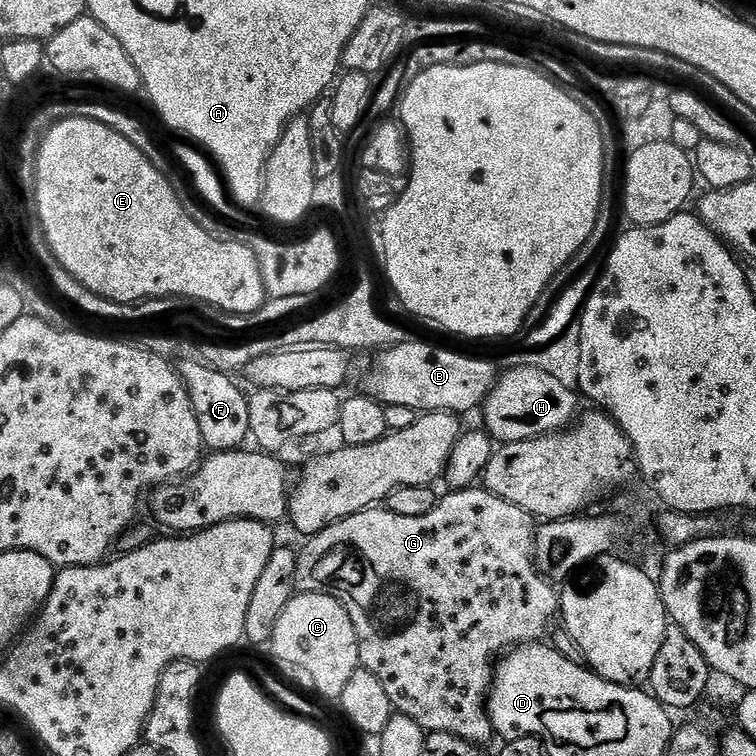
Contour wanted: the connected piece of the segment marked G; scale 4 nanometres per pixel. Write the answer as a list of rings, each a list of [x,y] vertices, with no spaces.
[[[480,486],[463,488],[460,491],[452,490],[447,494],[449,496],[441,495],[434,510],[430,510],[430,514],[422,514],[422,518],[406,518],[403,514],[388,511],[387,507],[373,506],[350,518],[334,522],[318,534],[307,537],[303,541],[304,549],[301,547],[296,554],[298,566],[294,570],[294,588],[297,593],[325,592],[330,594],[330,598],[342,602],[358,634],[360,667],[370,670],[370,674],[378,678],[378,683],[386,690],[393,709],[399,715],[414,718],[414,722],[418,722],[418,726],[422,726],[425,733],[449,732],[466,742],[484,746],[487,745],[487,740],[493,739],[494,736],[488,717],[488,694],[492,691],[494,661],[501,654],[519,645],[543,641],[553,627],[552,619],[557,619],[560,598],[553,581],[544,576],[536,566],[538,524],[531,514],[522,510],[522,506],[514,506]]]

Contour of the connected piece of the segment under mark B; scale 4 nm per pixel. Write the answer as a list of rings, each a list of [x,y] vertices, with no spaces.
[[[409,339],[385,348],[372,364],[364,380],[363,391],[385,406],[410,406],[417,414],[426,412],[472,412],[481,407],[488,392],[496,385],[498,368],[488,360],[463,356],[448,348],[435,348],[420,340]]]

